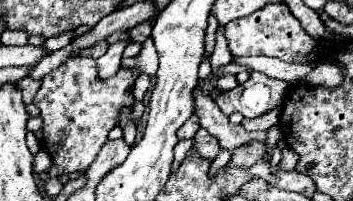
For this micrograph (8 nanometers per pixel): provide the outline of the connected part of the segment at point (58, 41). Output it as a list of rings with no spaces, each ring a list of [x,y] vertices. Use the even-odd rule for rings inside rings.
[[[70,30],[63,34],[47,38],[46,39],[46,49],[49,52],[54,52],[60,50],[71,43],[71,41],[75,38],[73,35],[74,30]]]

